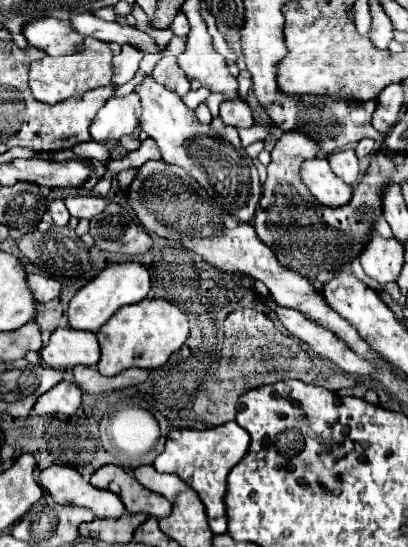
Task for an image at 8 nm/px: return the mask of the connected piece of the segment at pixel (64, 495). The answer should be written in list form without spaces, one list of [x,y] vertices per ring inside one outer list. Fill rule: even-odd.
[[[52,465],[44,469],[40,473],[40,485],[56,503],[88,507],[98,519],[118,519],[126,511],[114,493],[92,487],[76,469],[66,465]]]

